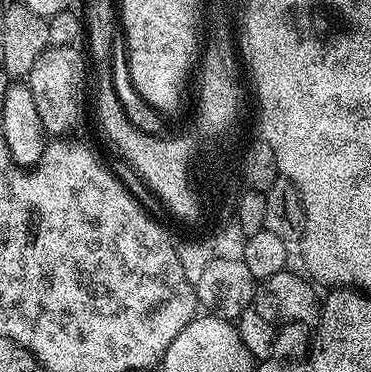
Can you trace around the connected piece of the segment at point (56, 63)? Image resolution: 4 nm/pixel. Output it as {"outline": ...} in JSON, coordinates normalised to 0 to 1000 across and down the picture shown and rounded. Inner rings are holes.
{"outline":[[[210,124],[143,126],[124,137],[89,175],[84,199],[70,204],[67,226],[86,245],[92,280],[102,312],[119,339],[124,360],[137,368],[170,368],[178,352],[191,352],[213,331],[224,309],[224,242],[240,212],[240,169],[226,140]]]}

